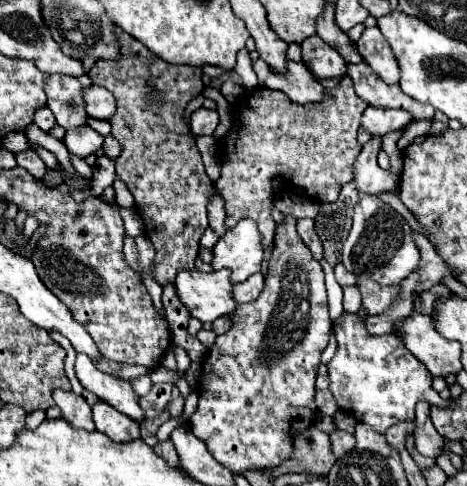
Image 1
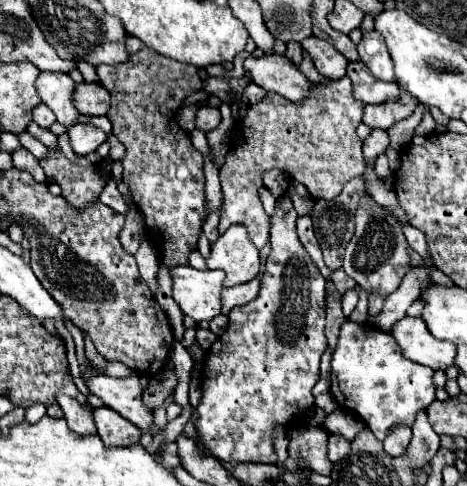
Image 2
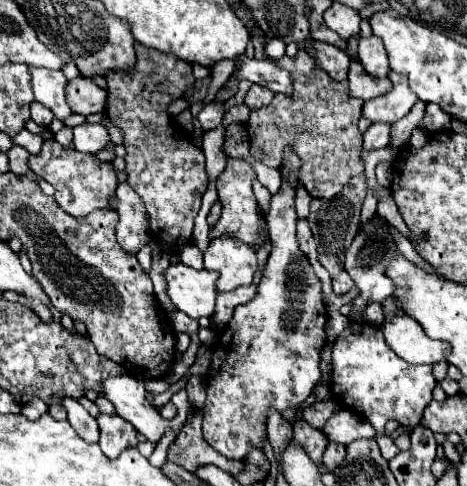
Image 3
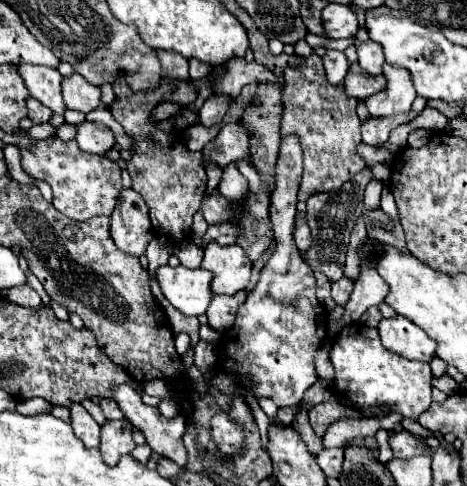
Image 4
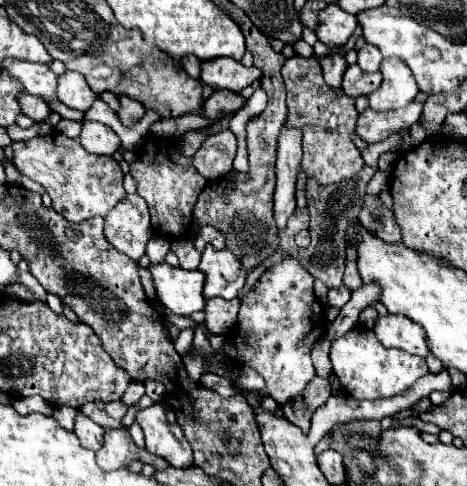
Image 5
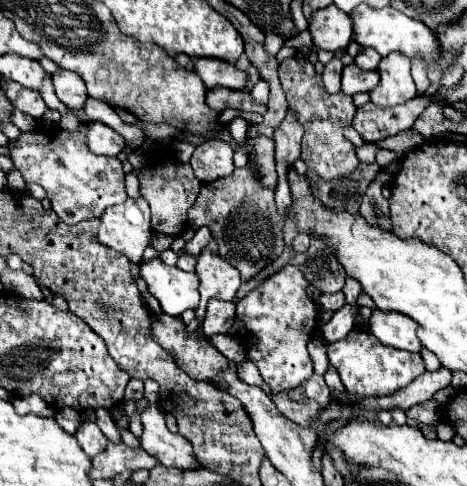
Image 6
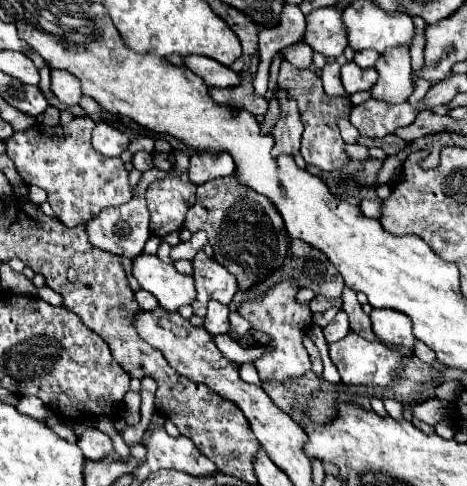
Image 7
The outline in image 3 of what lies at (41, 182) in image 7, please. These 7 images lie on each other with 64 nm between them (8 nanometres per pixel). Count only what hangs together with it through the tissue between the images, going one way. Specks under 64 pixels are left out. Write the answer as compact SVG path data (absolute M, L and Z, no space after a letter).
M46 140L38 156L30 156L30 170L56 188L56 202L72 216L86 216L98 208L110 208L108 198L114 196L116 170L110 162L100 162L92 154L80 154L74 146L62 148L56 140Z

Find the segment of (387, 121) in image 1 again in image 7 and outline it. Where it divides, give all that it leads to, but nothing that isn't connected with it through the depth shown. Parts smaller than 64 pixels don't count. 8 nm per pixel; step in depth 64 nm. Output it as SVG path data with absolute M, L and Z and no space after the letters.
M388 48L388 52L378 58L376 70L378 82L370 90L372 98L390 104L402 104L414 92L408 48Z

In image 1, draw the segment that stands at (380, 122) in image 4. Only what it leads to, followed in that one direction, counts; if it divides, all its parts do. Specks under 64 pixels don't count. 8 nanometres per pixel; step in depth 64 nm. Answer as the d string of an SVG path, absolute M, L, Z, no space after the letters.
M372 138L362 152L358 154L356 162L354 162L354 184L358 188L360 194L382 194L382 192L390 192L398 186L398 178L388 172L382 170L376 162L376 156L380 152L380 138Z

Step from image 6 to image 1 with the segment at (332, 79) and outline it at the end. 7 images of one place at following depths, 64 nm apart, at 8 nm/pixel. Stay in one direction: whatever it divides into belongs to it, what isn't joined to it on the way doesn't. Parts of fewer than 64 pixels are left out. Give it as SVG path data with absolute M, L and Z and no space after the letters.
M312 36L304 40L300 46L302 46L302 62L316 78L324 80L346 74L344 58L324 40L320 40L320 36Z

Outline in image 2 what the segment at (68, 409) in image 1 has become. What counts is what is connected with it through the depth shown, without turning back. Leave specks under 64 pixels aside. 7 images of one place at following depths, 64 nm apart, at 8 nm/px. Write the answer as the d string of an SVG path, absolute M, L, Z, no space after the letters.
M56 394L56 402L64 410L64 418L68 426L78 434L96 434L96 426L92 420L92 410L84 404L80 404L76 398L70 398L66 394Z

